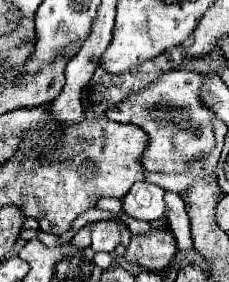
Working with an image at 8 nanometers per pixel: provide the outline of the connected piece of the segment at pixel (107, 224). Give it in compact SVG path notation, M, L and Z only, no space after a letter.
M119 220L95 222L91 226L91 238L93 238L91 248L95 252L113 252L121 244L121 230L123 230L123 222Z

